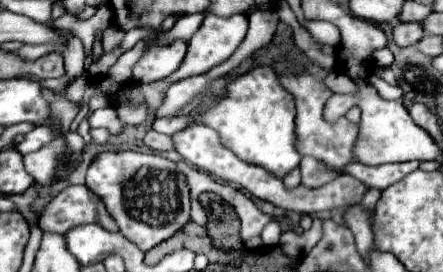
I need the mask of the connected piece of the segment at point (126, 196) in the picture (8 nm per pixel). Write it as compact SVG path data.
M104 151L90 165L86 185L104 199L108 213L120 227L120 233L132 239L132 243L142 251L150 251L190 223L190 191L186 177L174 161L162 155Z

